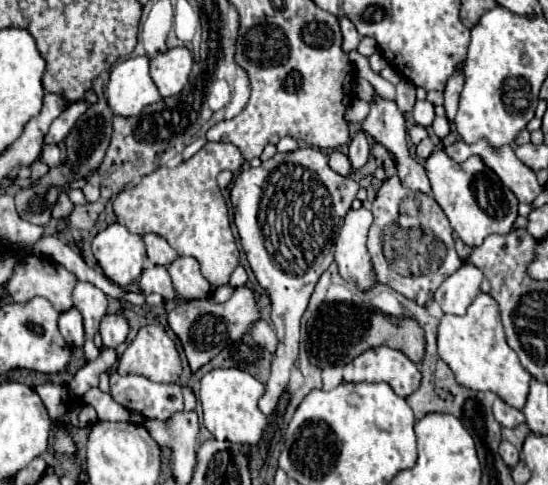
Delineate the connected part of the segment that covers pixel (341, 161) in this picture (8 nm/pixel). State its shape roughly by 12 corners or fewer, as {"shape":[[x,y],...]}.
{"shape":[[339,150],[329,154],[329,166],[341,176],[351,174],[349,158]]}

